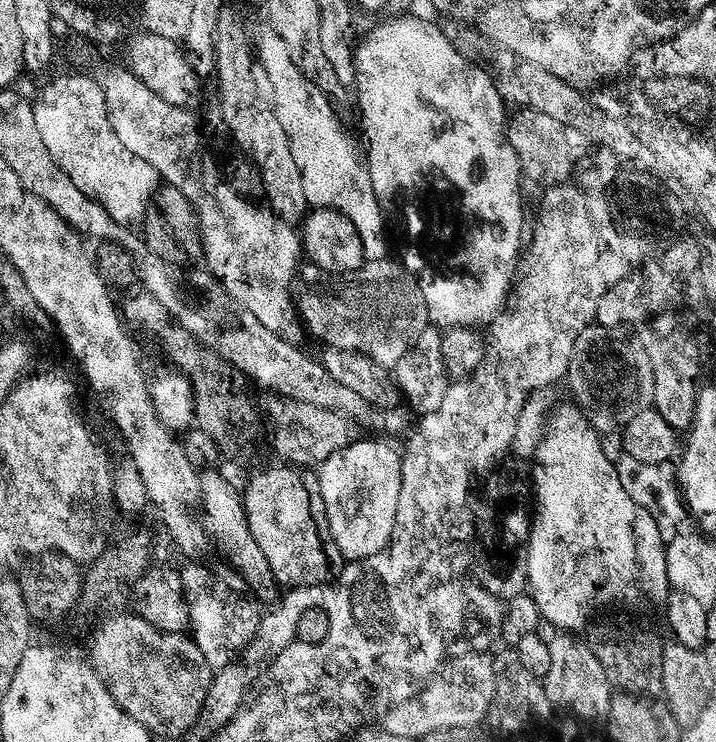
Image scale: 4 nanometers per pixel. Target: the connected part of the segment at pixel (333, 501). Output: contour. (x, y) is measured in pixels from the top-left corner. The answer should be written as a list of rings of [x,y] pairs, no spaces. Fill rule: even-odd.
[[[361,438],[338,450],[338,454],[330,454],[330,458],[318,465],[322,502],[326,506],[330,534],[334,538],[334,546],[338,546],[345,561],[370,558],[370,554],[380,553],[392,537],[394,518],[398,514],[398,490],[402,490],[402,470],[401,453],[397,449],[395,452],[387,443],[391,444],[384,438]]]

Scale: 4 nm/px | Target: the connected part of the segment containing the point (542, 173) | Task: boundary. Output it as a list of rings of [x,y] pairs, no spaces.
[[[516,108],[507,117],[506,131],[508,145],[518,154],[520,170],[525,181],[551,186],[563,184],[573,179],[576,163],[588,153],[590,141],[579,130],[571,126],[562,126],[555,118],[541,114],[539,110]]]

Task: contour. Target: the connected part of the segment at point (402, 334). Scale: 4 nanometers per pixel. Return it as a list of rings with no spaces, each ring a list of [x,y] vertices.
[[[395,259],[369,260],[353,272],[324,272],[316,264],[304,262],[298,268],[298,283],[294,288],[294,303],[303,327],[308,328],[330,348],[341,348],[362,354],[376,364],[394,366],[414,342],[418,334],[429,327],[426,302],[416,277]]]

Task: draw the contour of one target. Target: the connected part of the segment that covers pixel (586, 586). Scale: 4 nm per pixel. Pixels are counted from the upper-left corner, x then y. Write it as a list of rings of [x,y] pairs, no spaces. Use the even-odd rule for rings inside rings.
[[[557,403],[548,415],[544,437],[530,464],[530,492],[534,497],[534,511],[528,530],[527,591],[538,606],[541,620],[549,620],[561,630],[584,630],[589,627],[593,619],[591,616],[603,608],[663,605],[670,587],[664,544],[654,518],[626,494],[625,487],[618,480],[614,461],[602,454],[601,433],[590,426],[576,403],[567,403]]]

